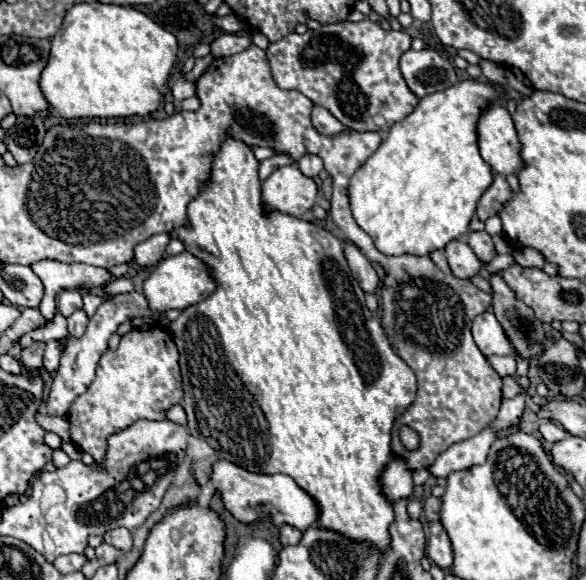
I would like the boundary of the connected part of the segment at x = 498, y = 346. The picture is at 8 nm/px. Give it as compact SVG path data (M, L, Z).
M486 311L480 317L476 317L476 321L472 323L472 335L474 335L476 345L480 347L480 351L486 357L490 357L490 355L512 355L512 357L516 357L518 355L492 311Z

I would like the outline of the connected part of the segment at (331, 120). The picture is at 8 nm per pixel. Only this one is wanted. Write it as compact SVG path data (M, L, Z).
M314 105L314 109L312 109L312 125L322 135L328 135L328 137L336 137L336 135L344 133L344 129L346 129L340 121L336 121L336 117L332 117L332 113L328 113L324 107L318 107L318 105Z

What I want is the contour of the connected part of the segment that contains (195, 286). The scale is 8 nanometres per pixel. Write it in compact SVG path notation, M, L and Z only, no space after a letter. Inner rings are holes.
M188 251L162 259L144 281L144 297L148 301L148 309L158 313L166 313L168 309L182 311L190 305L196 305L204 301L212 293L212 289L216 289L216 285L212 285L210 271L204 267L200 259L192 257Z

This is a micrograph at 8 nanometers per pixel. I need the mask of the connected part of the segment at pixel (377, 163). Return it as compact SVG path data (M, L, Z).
M464 79L444 91L422 97L408 117L392 125L378 151L356 171L350 181L352 215L356 223L374 237L376 247L384 255L430 255L432 249L444 249L452 239L468 231L468 223L476 213L476 203L494 179L490 165L480 157L476 125L482 111L502 95L504 93L486 79Z

